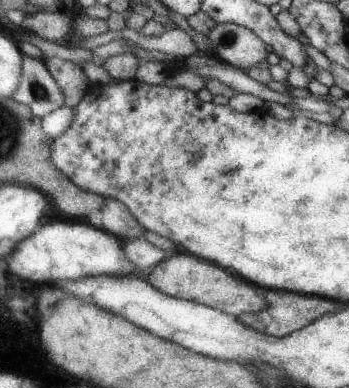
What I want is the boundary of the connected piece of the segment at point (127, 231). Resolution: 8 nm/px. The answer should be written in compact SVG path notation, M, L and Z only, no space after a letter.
M104 199L100 212L102 230L114 235L116 238L139 239L143 238L143 228L136 223L136 219L130 215L128 209L121 205L116 199Z

